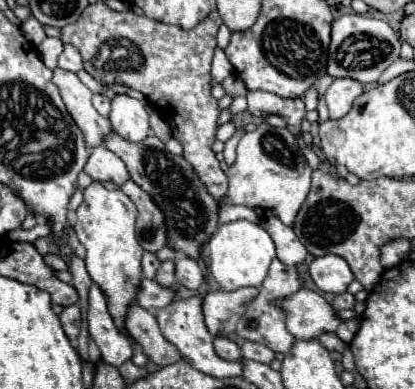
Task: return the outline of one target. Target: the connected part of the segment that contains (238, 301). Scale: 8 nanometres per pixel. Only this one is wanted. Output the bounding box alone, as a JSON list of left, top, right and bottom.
[203,287,257,337]

